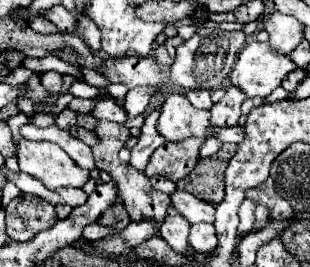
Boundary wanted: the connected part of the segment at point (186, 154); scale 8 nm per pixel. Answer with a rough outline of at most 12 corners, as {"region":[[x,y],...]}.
{"region":[[206,139],[166,141],[148,161],[146,175],[180,181]]}

